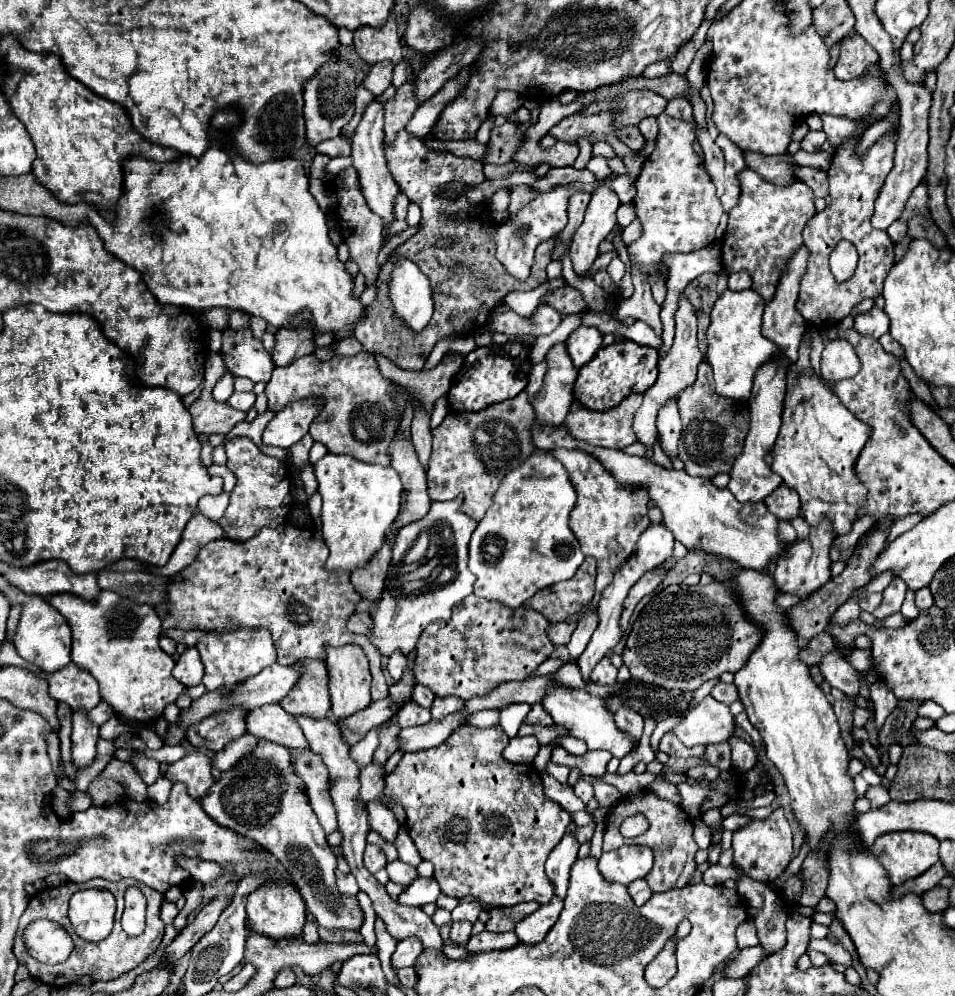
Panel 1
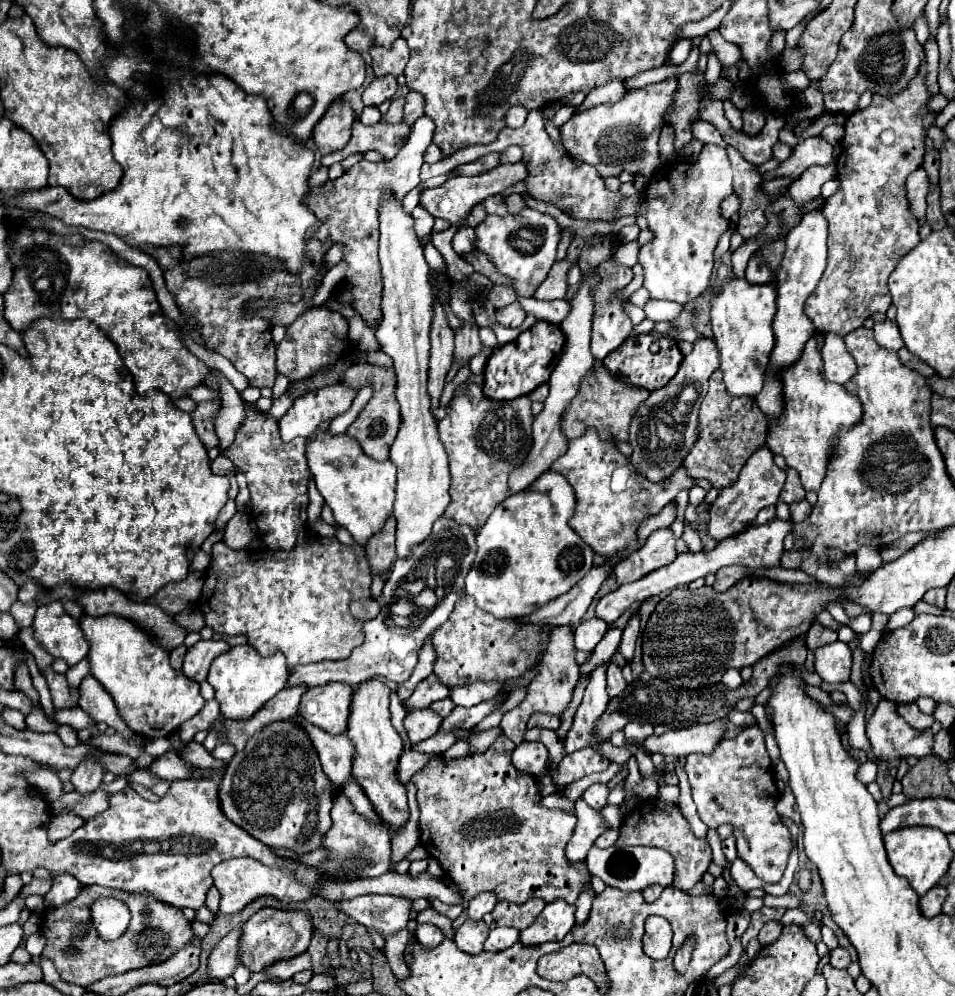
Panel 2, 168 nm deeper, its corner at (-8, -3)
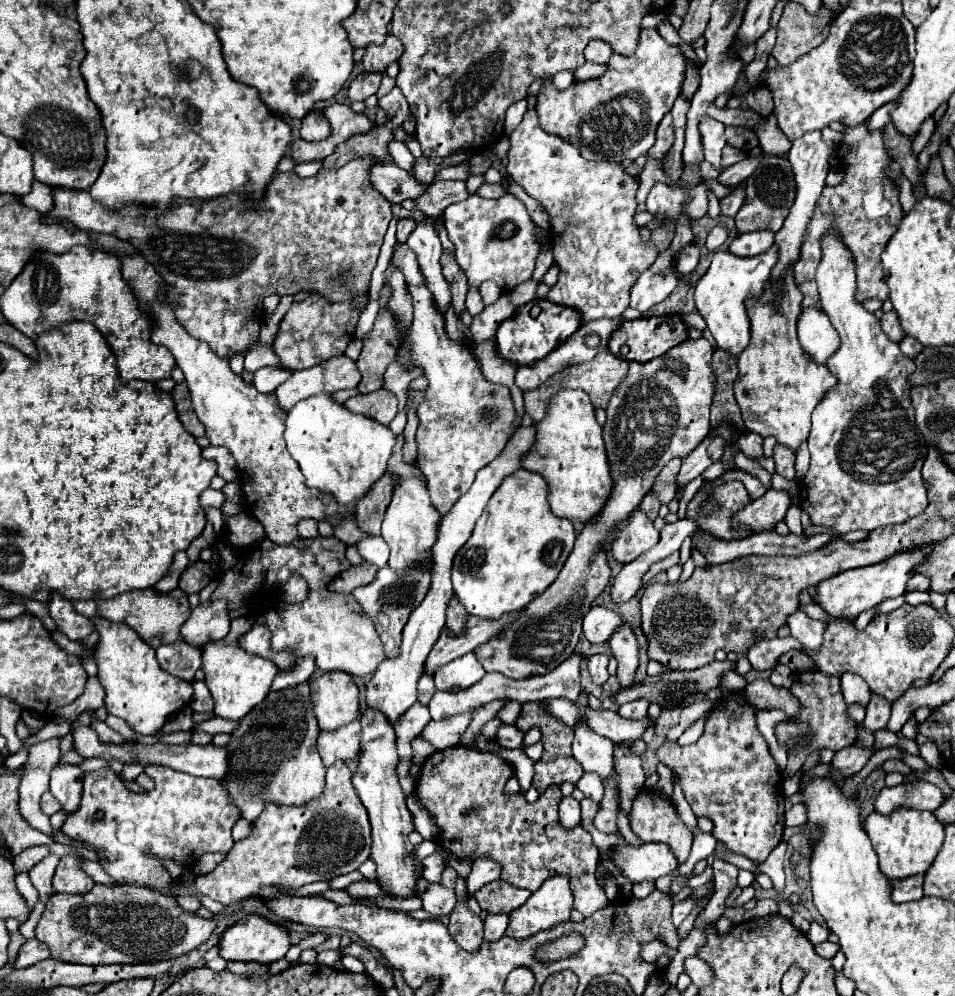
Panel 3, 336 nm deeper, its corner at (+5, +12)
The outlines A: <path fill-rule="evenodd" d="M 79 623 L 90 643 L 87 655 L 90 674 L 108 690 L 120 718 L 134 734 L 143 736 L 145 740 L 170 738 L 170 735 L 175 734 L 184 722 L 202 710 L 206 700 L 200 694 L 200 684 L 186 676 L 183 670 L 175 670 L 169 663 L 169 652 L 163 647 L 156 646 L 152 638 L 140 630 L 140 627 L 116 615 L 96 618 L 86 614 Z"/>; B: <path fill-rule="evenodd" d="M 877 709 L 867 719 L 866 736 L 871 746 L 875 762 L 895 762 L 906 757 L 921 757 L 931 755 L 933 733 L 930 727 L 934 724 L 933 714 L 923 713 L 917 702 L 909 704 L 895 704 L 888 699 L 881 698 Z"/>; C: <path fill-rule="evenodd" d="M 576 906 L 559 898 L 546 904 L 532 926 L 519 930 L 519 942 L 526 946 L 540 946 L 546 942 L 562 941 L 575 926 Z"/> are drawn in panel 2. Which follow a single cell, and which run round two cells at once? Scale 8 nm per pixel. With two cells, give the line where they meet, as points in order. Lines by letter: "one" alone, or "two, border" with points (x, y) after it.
A: one
B: two, border (897, 704), (897, 712), (912, 727), (920, 731), (930, 729)
C: one

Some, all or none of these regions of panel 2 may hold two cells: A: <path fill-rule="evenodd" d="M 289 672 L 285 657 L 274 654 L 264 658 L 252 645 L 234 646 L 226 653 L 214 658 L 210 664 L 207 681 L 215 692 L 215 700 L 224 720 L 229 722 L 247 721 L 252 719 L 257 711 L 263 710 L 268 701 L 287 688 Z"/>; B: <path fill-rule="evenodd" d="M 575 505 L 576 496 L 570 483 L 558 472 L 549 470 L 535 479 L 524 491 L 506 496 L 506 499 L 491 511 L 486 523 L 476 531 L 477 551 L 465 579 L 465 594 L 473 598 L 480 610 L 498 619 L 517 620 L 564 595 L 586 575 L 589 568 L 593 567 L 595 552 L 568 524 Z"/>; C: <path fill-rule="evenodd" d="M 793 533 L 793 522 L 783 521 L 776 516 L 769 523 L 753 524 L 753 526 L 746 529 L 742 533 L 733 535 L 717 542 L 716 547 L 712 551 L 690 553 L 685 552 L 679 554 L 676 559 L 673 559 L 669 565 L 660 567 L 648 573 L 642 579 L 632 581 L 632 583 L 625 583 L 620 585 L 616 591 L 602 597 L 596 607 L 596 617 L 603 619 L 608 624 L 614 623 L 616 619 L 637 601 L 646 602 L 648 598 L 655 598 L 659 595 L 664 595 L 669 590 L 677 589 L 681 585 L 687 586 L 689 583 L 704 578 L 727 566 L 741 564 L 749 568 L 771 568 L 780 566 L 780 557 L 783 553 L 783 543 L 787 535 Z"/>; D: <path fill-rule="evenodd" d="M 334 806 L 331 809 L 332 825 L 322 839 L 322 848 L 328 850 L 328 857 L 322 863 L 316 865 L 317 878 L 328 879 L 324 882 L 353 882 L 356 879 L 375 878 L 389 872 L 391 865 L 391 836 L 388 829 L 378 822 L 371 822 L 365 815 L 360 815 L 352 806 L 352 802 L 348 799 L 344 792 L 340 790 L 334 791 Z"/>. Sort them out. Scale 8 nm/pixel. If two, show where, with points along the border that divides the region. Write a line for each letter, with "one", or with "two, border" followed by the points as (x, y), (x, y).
A: one
B: one
C: one
D: one

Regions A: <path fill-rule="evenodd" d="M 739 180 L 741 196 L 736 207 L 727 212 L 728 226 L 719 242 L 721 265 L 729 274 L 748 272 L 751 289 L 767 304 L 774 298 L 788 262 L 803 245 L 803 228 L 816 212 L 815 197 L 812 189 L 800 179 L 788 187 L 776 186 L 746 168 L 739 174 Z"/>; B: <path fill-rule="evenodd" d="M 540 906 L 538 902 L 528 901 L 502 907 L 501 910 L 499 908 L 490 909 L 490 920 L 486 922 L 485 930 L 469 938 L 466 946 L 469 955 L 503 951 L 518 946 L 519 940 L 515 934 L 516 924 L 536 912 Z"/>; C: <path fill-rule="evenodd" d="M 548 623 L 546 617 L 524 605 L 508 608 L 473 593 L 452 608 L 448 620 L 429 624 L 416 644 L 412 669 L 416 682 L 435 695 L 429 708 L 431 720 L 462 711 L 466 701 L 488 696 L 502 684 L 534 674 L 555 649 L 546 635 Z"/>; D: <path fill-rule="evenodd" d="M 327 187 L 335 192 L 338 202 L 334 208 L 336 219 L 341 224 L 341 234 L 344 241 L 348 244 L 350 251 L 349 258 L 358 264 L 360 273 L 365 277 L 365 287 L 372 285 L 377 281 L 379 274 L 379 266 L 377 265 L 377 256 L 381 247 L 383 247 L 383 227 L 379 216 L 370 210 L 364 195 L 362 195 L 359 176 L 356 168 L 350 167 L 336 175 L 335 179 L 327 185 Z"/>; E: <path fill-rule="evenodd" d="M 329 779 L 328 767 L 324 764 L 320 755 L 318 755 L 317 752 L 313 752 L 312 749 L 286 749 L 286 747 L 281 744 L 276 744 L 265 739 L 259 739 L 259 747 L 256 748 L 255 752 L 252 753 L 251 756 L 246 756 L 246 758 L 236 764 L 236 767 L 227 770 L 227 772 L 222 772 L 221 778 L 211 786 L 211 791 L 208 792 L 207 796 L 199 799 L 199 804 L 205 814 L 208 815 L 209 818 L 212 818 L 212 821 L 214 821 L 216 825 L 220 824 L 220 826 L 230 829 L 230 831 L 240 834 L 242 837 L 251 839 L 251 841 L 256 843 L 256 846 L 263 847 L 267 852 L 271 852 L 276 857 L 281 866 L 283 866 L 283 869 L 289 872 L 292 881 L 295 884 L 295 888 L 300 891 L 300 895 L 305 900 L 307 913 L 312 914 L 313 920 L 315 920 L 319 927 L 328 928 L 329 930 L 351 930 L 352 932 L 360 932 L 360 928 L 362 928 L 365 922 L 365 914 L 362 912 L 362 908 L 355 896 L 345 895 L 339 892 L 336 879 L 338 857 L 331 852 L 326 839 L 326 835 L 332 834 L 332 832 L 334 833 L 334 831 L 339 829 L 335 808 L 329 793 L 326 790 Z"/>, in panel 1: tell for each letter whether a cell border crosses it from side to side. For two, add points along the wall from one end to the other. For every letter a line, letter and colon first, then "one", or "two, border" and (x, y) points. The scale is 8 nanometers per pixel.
A: one
B: two, border (485, 930), (494, 932), (514, 931)
C: two, border (435, 697), (455, 695), (465, 701)
D: one
E: two, border (289, 749), (292, 771), (303, 784), (308, 804), (315, 813), (320, 826), (327, 834)

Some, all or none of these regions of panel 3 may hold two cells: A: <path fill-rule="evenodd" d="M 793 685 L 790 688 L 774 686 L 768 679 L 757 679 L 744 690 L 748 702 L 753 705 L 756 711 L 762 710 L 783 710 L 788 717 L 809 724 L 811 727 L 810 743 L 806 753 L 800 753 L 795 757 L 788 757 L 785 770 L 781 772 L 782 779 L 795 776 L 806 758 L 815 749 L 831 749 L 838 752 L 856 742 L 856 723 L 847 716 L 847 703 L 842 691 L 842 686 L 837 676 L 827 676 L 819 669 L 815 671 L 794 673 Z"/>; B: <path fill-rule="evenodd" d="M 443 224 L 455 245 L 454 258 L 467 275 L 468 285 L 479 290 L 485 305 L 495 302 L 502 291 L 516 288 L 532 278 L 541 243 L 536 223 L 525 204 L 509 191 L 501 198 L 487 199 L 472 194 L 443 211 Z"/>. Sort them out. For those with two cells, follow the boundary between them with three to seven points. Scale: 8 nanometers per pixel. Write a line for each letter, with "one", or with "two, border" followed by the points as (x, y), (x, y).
A: two, border (789, 688), (789, 692), (801, 706), (793, 716)
B: two, border (476, 287), (485, 279), (492, 279), (503, 289)

